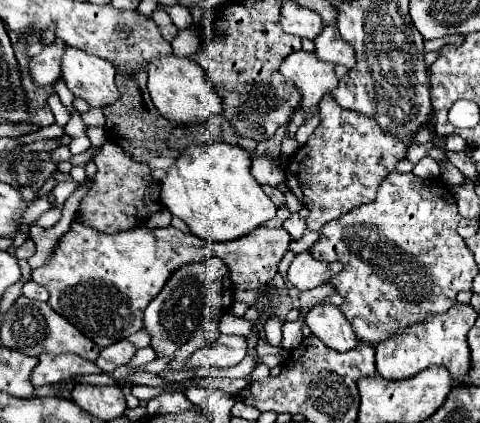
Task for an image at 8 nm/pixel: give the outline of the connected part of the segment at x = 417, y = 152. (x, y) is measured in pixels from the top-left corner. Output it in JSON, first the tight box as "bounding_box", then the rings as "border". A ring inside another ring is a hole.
{"bounding_box":[406,136,446,164],"border":[[[441,136],[439,141],[437,142],[430,142],[430,143],[425,143],[421,145],[413,145],[410,146],[408,149],[407,157],[406,159],[409,160],[411,163],[416,164],[422,157],[427,155],[427,152],[432,149],[436,148],[439,146],[445,146],[446,142],[446,136]]]}

